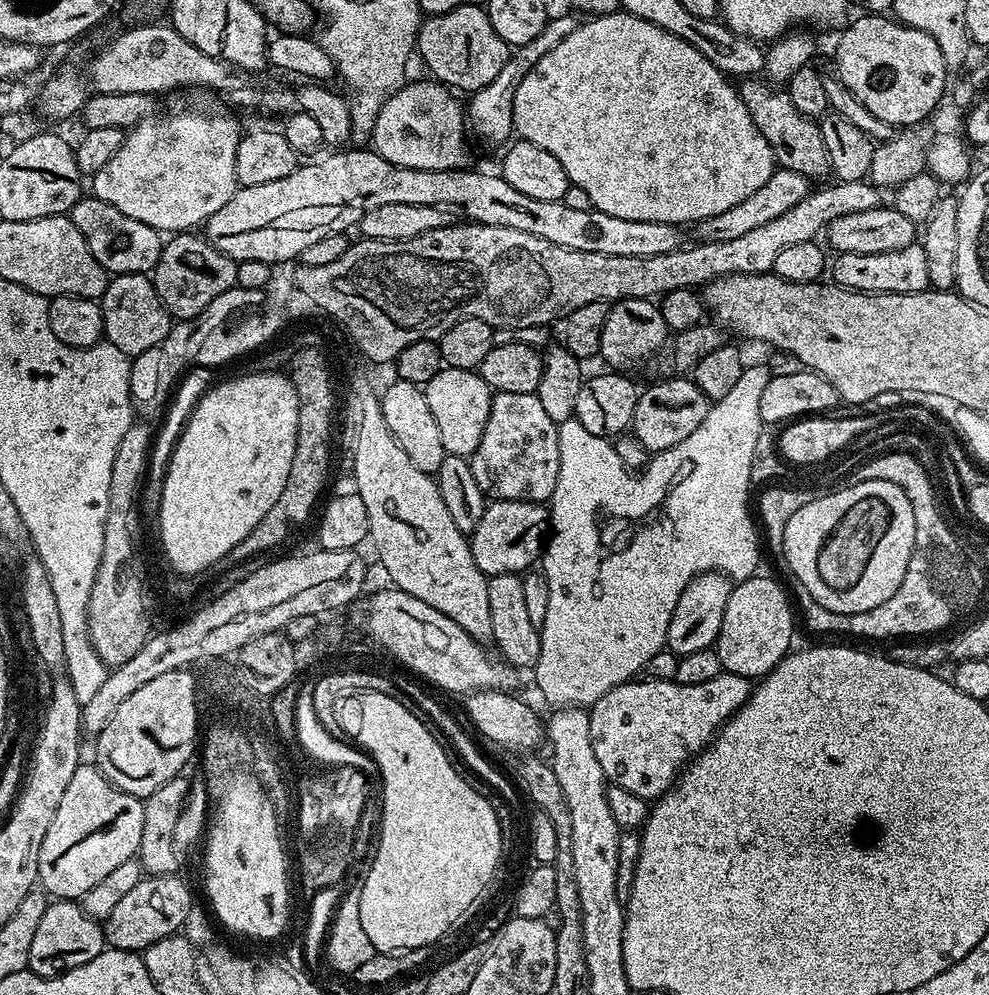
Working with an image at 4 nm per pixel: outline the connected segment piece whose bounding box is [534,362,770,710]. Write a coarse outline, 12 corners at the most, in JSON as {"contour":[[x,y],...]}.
{"contour":[[764,362],[639,475],[558,426],[536,684],[587,709],[757,575]]}

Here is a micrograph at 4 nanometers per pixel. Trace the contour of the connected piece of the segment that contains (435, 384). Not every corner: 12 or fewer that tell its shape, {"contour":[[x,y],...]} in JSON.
{"contour":[[476,370],[423,385],[449,456],[470,458],[494,395]]}

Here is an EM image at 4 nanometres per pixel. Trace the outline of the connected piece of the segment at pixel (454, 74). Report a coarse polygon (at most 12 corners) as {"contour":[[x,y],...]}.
{"contour":[[477,3],[428,16],[415,51],[439,83],[471,94],[510,46]]}

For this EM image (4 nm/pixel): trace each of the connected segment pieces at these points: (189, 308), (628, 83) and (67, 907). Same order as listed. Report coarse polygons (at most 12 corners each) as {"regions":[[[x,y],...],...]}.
{"regions":[[[189,230],[150,276],[177,321],[236,287],[237,261]],[[623,10],[514,94],[592,207],[695,225],[778,165],[738,88]],[[53,899],[27,971],[61,976],[106,947],[83,903]]]}

